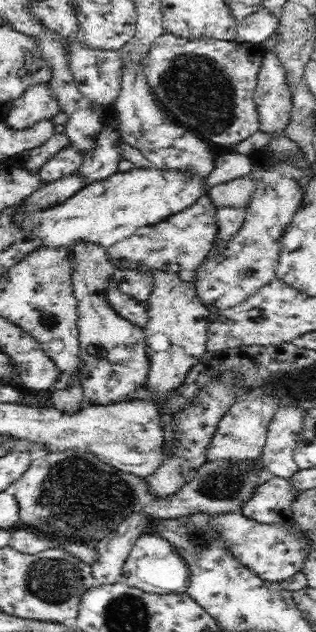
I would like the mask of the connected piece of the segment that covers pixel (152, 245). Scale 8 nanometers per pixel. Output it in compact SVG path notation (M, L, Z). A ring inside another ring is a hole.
M205 195L193 207L167 219L165 223L159 223L155 227L143 227L135 235L131 235L131 239L117 243L111 249L111 260L116 264L119 260L127 258L134 263L143 263L166 271L177 271L184 281L192 282L195 269L198 269L216 248L218 237L217 208L210 197Z

